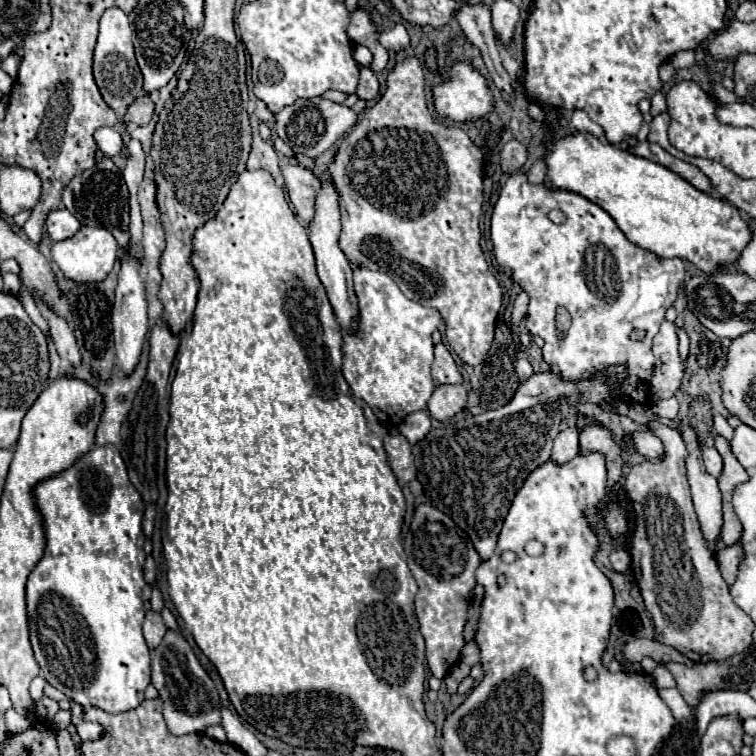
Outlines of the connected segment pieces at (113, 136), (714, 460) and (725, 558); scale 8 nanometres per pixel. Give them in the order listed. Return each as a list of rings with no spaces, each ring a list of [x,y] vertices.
[[[103,126],[103,128],[97,128],[95,130],[95,142],[99,146],[99,150],[115,160],[117,156],[123,154],[123,138],[121,138],[121,132],[117,128],[109,128],[109,126]]]
[[[703,448],[703,464],[705,464],[705,470],[711,474],[711,476],[719,476],[721,474],[721,466],[723,466],[723,462],[721,462],[721,456],[719,456],[719,452],[715,450],[715,448]]]
[[[739,544],[729,546],[729,548],[721,548],[717,552],[717,566],[719,566],[719,572],[721,572],[723,580],[727,582],[727,586],[731,586],[735,582],[737,566],[739,566],[741,558],[743,558],[743,548]]]

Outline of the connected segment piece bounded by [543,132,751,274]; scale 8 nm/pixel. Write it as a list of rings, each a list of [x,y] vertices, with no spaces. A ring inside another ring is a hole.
[[[589,132],[565,134],[557,140],[545,142],[543,146],[545,146],[543,160],[547,164],[547,180],[551,188],[575,192],[585,196],[593,204],[599,204],[615,220],[615,224],[621,228],[627,240],[641,246],[643,250],[655,252],[661,258],[675,258],[675,256],[685,258],[693,262],[699,270],[713,274],[719,266],[735,262],[743,246],[751,240],[751,230],[747,222],[743,222],[743,218],[739,216],[737,208],[723,202],[721,198],[715,198],[711,194],[693,188],[689,182],[685,182],[681,176],[667,170],[665,166],[635,156],[619,146],[605,144]]]

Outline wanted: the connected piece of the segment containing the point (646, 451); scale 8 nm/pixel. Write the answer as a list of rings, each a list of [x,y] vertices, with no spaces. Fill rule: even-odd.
[[[645,428],[645,430],[631,432],[631,440],[633,440],[635,452],[641,454],[641,456],[645,456],[647,460],[663,456],[663,442],[651,430]]]

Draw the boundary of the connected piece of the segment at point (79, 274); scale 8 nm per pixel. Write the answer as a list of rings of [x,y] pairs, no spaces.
[[[81,226],[75,236],[53,244],[53,260],[57,262],[61,272],[75,282],[101,282],[113,270],[113,264],[117,260],[117,250],[119,244],[109,230]]]

